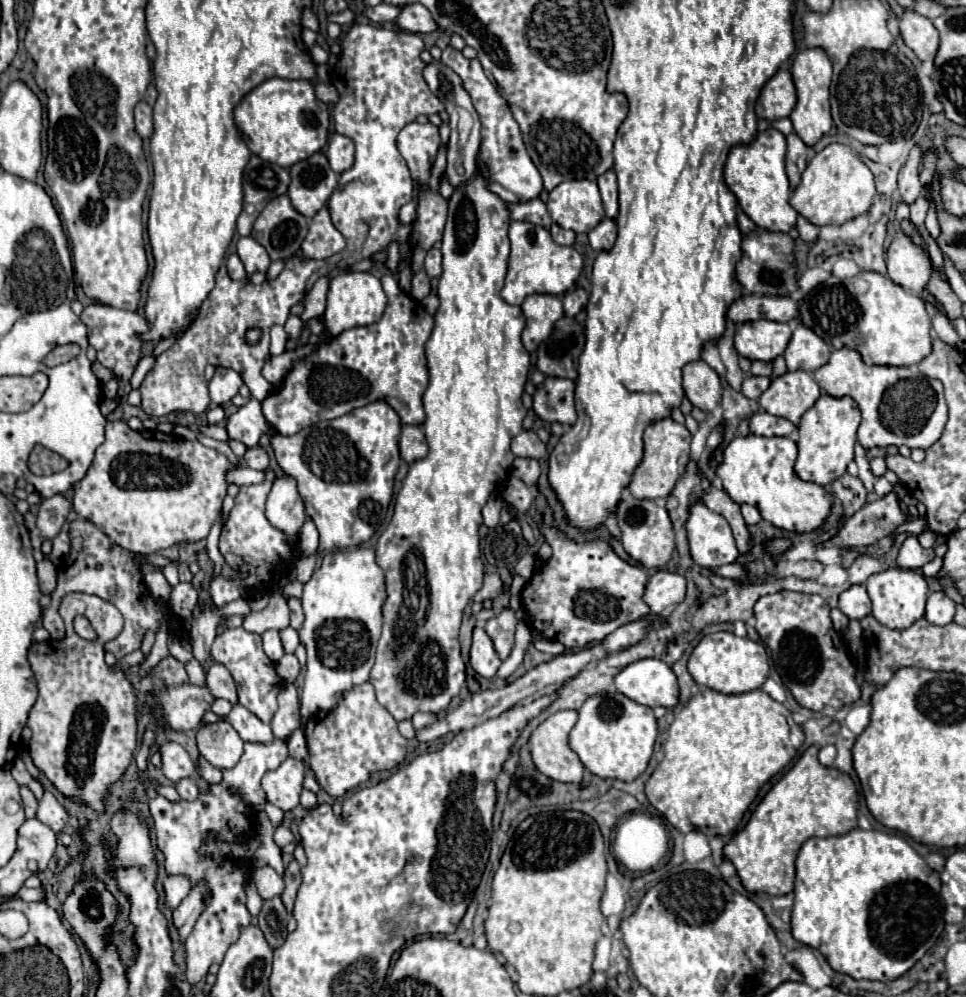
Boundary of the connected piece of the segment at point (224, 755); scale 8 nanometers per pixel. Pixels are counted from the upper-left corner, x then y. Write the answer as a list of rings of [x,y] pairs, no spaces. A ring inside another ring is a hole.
[[[207,723],[197,731],[197,747],[205,761],[217,769],[235,767],[243,755],[243,739],[227,723]]]

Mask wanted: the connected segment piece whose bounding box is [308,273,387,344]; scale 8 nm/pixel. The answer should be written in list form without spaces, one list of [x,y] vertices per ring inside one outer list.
[[[341,273],[341,275],[333,277],[329,283],[329,291],[327,291],[327,309],[321,317],[321,321],[325,325],[325,334],[320,336],[311,334],[308,343],[321,343],[320,340],[335,337],[345,329],[375,323],[377,319],[381,319],[381,315],[385,311],[385,303],[387,303],[387,299],[381,289],[381,281],[373,273]]]

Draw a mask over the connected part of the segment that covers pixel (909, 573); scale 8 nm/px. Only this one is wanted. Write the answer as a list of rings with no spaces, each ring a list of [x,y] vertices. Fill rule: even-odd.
[[[895,567],[875,573],[867,579],[865,587],[873,601],[873,617],[889,629],[907,629],[909,625],[913,625],[917,619],[925,615],[925,601],[929,595],[929,587],[925,577],[913,569]]]

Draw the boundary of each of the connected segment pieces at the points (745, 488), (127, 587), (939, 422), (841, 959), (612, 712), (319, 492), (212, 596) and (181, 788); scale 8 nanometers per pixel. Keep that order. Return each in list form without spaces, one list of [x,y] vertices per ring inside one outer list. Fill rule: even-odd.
[[[737,435],[723,449],[723,461],[717,467],[717,477],[723,481],[723,489],[729,493],[729,497],[735,503],[757,505],[763,519],[773,523],[779,529],[807,533],[807,531],[815,531],[825,521],[825,517],[831,511],[831,497],[825,493],[825,487],[819,487],[815,483],[805,483],[795,475],[793,471],[795,459],[797,459],[797,445],[789,437],[759,437],[759,435],[741,437]]]
[[[73,521],[69,535],[71,535],[71,561],[73,563],[65,569],[65,573],[57,575],[57,587],[51,593],[51,603],[47,609],[43,609],[43,627],[49,631],[53,639],[61,639],[63,637],[63,619],[59,615],[61,599],[71,591],[97,595],[101,599],[111,601],[125,619],[123,631],[105,645],[109,653],[113,653],[117,659],[123,659],[125,655],[141,647],[141,641],[147,629],[153,629],[153,631],[159,629],[161,617],[163,617],[161,605],[149,595],[143,583],[143,577],[141,577],[141,569],[133,563],[131,553],[121,549],[119,545],[113,545],[113,541],[105,533],[101,533],[93,523]]]
[[[843,347],[833,351],[829,361],[813,371],[813,377],[827,395],[849,395],[857,403],[861,411],[861,425],[857,437],[865,449],[887,445],[929,449],[933,443],[937,443],[945,429],[947,403],[943,397],[943,385],[937,379],[921,375],[917,367],[867,367],[859,351]]]
[[[853,829],[837,837],[811,837],[797,855],[797,879],[791,911],[792,936],[817,949],[827,963],[853,979],[889,981],[909,971],[943,933],[943,901],[939,897],[939,873],[929,869],[925,859],[895,833]]]
[[[621,693],[589,697],[579,709],[579,719],[569,733],[569,747],[577,753],[583,767],[603,779],[633,781],[645,769],[657,737],[657,719],[651,707],[639,705]]]
[[[375,401],[343,417],[305,427],[291,437],[271,433],[269,429],[265,433],[271,437],[283,475],[297,481],[307,515],[317,525],[321,549],[357,547],[369,541],[387,515],[393,479],[401,463],[397,447],[401,421],[395,409],[385,401]]]
[[[269,469],[265,473],[267,473],[265,483],[241,487],[241,491],[235,499],[235,507],[231,509],[229,521],[225,523],[225,527],[221,531],[221,539],[219,539],[221,555],[225,557],[225,561],[229,565],[233,565],[241,573],[241,579],[227,581],[227,579],[217,577],[209,587],[209,599],[207,599],[209,607],[221,609],[227,603],[243,597],[245,591],[255,589],[261,583],[269,583],[273,579],[273,573],[283,573],[289,567],[287,563],[281,563],[281,557],[287,557],[287,555],[297,557],[297,549],[291,547],[293,543],[289,543],[289,539],[281,531],[271,527],[267,517],[265,517],[265,499],[269,495],[271,481],[273,481],[273,473]]]
[[[181,779],[175,787],[177,787],[177,793],[181,795],[181,799],[185,799],[185,801],[193,801],[199,795],[199,789],[193,779]]]

